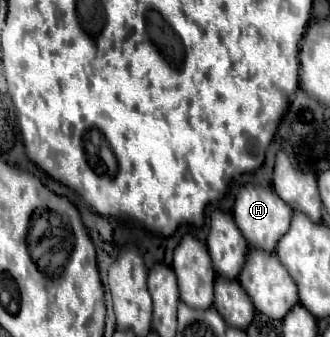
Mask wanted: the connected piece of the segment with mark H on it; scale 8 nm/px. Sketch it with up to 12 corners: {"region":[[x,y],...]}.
{"region":[[243,185],[233,205],[249,247],[275,251],[293,209],[271,187]]}

